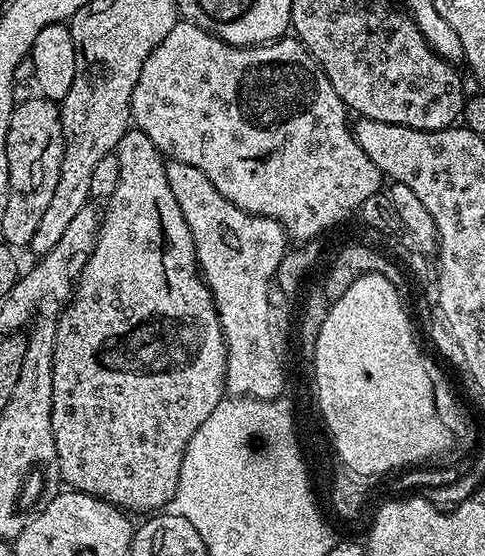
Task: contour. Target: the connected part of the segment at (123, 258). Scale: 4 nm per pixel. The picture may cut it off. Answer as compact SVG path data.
M131 127L125 135L121 135L114 155L120 167L116 190L105 201L107 210L102 210L95 246L79 272L75 292L71 294L71 300L66 302L64 308L67 310L58 314L57 343L53 355L53 443L57 447L59 480L68 490L99 497L102 501L117 505L132 514L151 515L156 511L166 510L174 502L177 479L181 479L181 459L185 459L185 447L189 447L189 439L197 435L197 427L201 427L201 423L205 423L205 419L209 419L220 401L224 400L227 348L223 342L215 300L209 287L203 282L195 260L195 244L189 231L189 223L185 223L185 215L181 215L181 207L177 207L177 199L169 187L167 161L163 154L155 146L153 139L149 139L149 135Z

